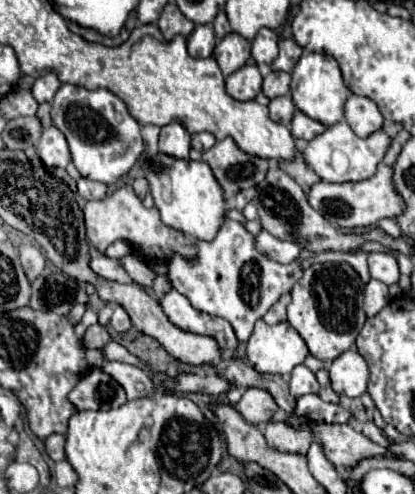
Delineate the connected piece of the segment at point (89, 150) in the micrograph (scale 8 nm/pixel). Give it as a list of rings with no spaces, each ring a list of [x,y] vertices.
[[[65,83],[57,91],[51,105],[53,125],[65,135],[71,149],[71,159],[81,177],[113,185],[125,177],[141,157],[143,137],[139,123],[129,115],[125,103],[111,91],[89,91],[85,87]]]

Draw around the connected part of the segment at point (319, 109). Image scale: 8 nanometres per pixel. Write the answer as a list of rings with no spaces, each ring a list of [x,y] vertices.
[[[303,53],[297,61],[297,67],[293,69],[293,81],[291,81],[291,93],[293,103],[299,111],[303,111],[307,117],[323,123],[325,127],[331,127],[343,119],[343,105],[351,91],[343,83],[339,63],[331,55],[321,53]]]

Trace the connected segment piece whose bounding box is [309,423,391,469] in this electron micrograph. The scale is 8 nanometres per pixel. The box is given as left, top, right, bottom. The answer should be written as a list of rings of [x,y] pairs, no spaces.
[[[311,423],[315,439],[323,445],[325,457],[337,469],[353,469],[363,459],[371,457],[391,457],[389,449],[375,445],[367,439],[359,429],[351,425],[327,425],[327,423]]]

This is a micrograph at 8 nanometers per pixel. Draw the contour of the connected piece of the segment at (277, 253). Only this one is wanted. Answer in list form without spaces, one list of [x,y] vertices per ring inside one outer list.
[[[265,229],[257,235],[257,249],[265,255],[269,255],[271,259],[279,261],[279,263],[291,263],[299,257],[301,253],[301,245],[295,241],[283,241],[273,237],[271,233],[267,233]]]

